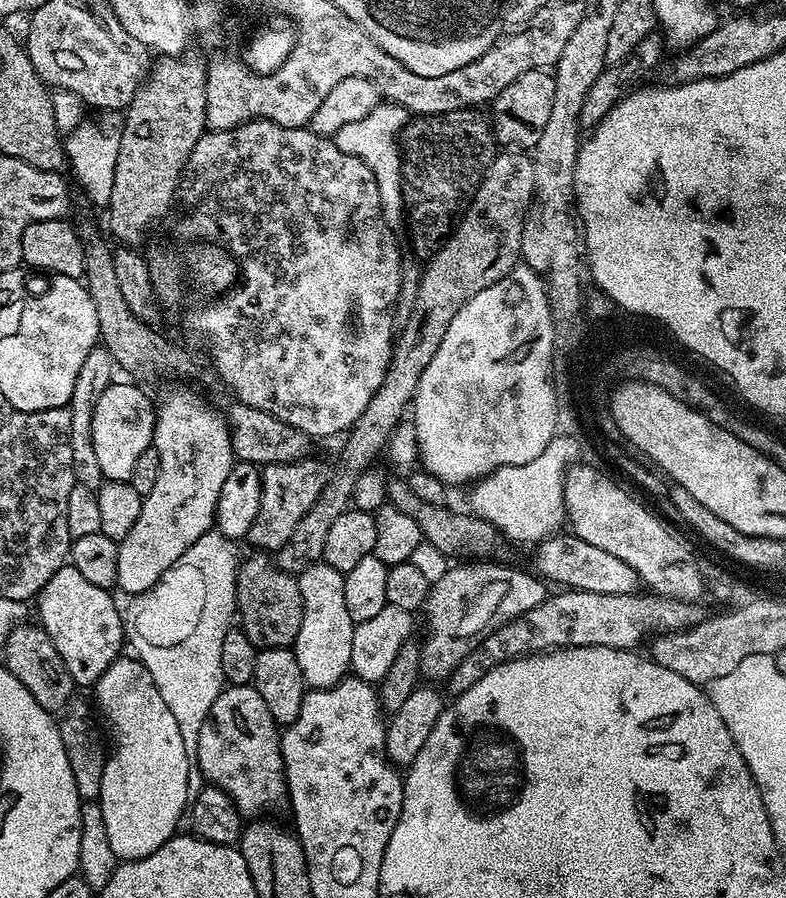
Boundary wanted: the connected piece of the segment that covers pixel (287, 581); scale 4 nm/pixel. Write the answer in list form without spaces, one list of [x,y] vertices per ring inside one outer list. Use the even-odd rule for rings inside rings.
[[[256,550],[251,554],[253,556],[239,561],[236,574],[238,627],[258,650],[292,648],[298,638],[304,613],[300,581],[293,573],[281,570],[267,551]]]

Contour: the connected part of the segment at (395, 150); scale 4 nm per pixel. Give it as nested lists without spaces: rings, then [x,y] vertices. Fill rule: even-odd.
[[[380,102],[374,110],[370,110],[370,114],[366,114],[366,118],[358,118],[358,122],[346,122],[342,130],[338,130],[334,137],[338,150],[366,162],[368,169],[377,180],[381,181],[378,194],[384,211],[384,221],[396,234],[403,233],[406,228],[404,195],[400,185],[401,158],[398,141],[400,132],[409,119],[410,113],[406,109],[399,108],[397,104],[391,102]]]

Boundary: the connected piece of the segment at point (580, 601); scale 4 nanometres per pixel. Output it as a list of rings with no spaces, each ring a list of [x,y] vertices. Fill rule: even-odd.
[[[556,590],[545,595],[544,600],[528,615],[510,621],[506,626],[494,630],[454,670],[449,674],[446,687],[458,697],[478,678],[482,678],[494,666],[502,666],[507,660],[517,660],[530,656],[534,652],[550,652],[554,648],[581,648],[582,646],[606,646],[607,648],[639,649],[644,639],[647,641],[653,634],[679,632],[681,628],[692,628],[705,619],[706,612],[699,603],[691,600],[672,600],[668,596],[655,594],[594,594],[575,590]]]

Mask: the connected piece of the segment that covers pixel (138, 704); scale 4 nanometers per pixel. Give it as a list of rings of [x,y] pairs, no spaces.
[[[128,654],[121,655],[98,678],[94,692],[96,704],[116,743],[107,753],[102,770],[102,790],[98,797],[102,822],[106,822],[106,835],[110,837],[117,861],[141,860],[177,835],[180,815],[183,812],[185,815],[190,804],[188,783],[194,768],[186,754],[186,742],[182,742],[182,733],[178,731],[178,721],[170,714],[166,702],[162,702],[162,694],[158,694],[158,686],[154,686],[154,678],[150,678],[150,670],[146,670],[142,661]]]

